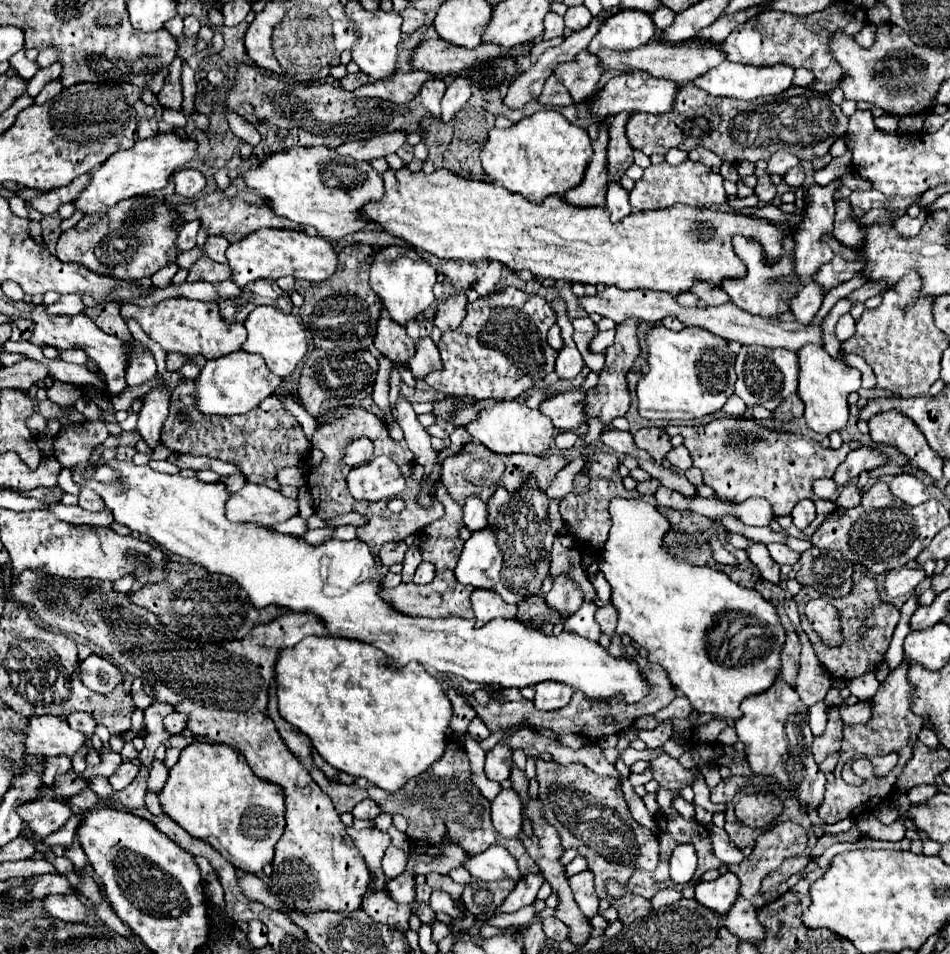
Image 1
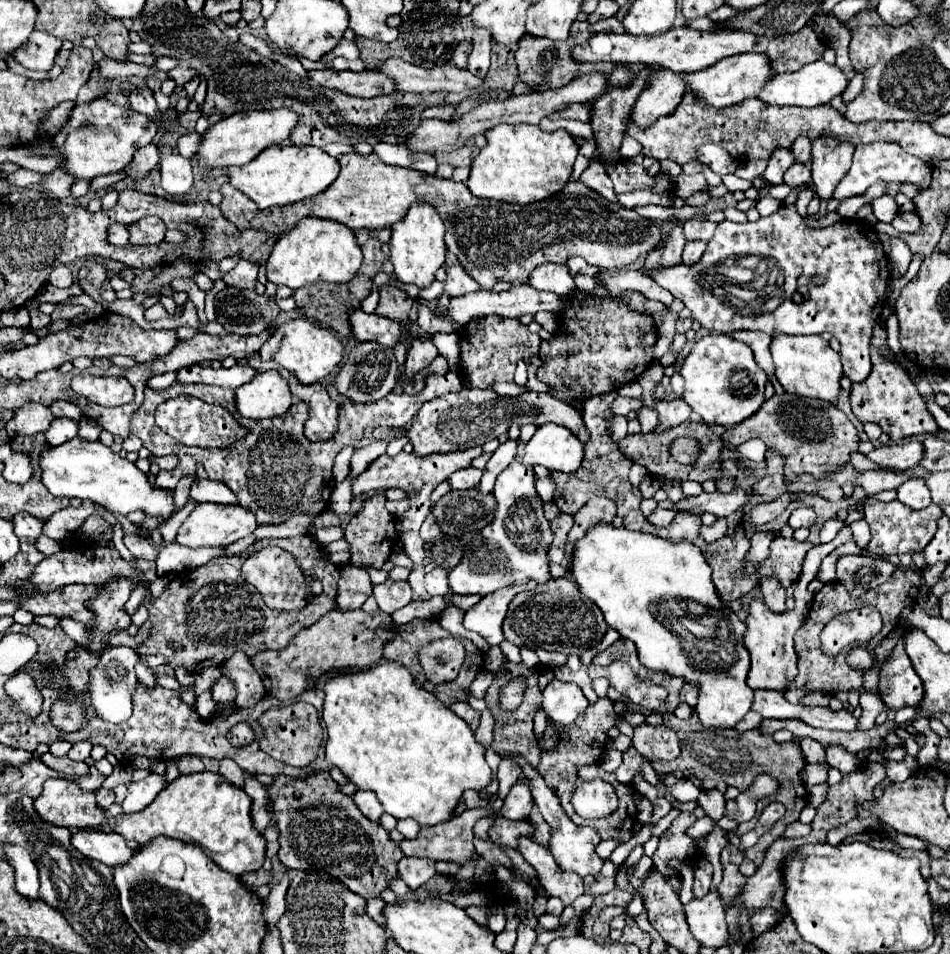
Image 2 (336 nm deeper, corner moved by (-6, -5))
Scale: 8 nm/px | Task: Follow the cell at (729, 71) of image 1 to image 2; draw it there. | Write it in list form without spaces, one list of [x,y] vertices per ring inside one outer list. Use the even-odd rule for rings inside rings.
[[[814,61],[804,65],[794,73],[776,73],[770,81],[766,81],[764,89],[760,89],[758,99],[768,105],[798,105],[798,107],[816,107],[830,103],[832,97],[842,95],[848,87],[844,73],[836,65],[828,65],[824,61]]]

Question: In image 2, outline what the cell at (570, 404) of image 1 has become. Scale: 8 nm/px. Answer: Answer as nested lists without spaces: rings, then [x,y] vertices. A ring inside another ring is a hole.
[[[616,397],[614,403],[610,405],[610,413],[614,415],[628,415],[630,411],[636,411],[642,407],[642,401],[640,399],[630,399],[630,397]]]

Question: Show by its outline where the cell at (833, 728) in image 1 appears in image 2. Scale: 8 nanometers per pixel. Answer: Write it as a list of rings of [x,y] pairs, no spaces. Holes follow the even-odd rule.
[[[664,713],[664,725],[670,727],[680,739],[680,755],[672,761],[654,763],[656,773],[674,773],[676,769],[684,773],[700,791],[710,791],[724,781],[728,785],[738,787],[740,791],[746,789],[758,773],[768,773],[780,781],[780,791],[766,801],[778,801],[786,807],[784,817],[798,817],[800,811],[806,807],[806,787],[802,783],[802,769],[806,767],[806,757],[798,743],[786,741],[776,743],[770,735],[762,735],[758,729],[738,733],[736,729],[704,729],[696,715],[688,719],[678,719],[674,713]]]

